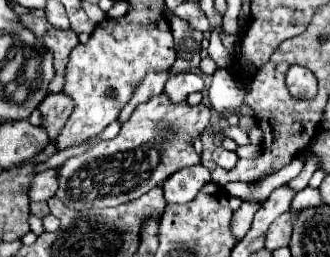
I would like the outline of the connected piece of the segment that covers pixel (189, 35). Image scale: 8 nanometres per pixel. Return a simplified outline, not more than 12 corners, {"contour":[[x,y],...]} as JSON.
{"contour":[[170,19],[176,43],[172,75],[198,67],[204,35],[188,21]]}

